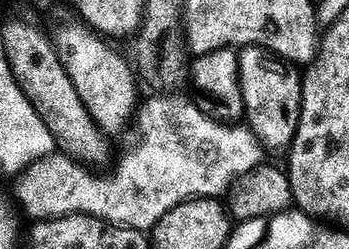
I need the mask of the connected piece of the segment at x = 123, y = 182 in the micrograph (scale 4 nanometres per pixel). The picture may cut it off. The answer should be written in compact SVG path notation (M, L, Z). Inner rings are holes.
M152 99L146 103L141 106L136 119L143 137L142 145L125 157L113 180L96 179L88 172L91 170L80 165L74 167L73 160L63 153L39 159L19 176L18 197L33 220L88 215L148 233L178 205L194 198L219 198L231 190L238 178L254 169L254 163L248 157L259 153L260 146L249 130L244 129L234 140L231 128L218 126L198 105L197 108L192 103L180 103L174 113L167 114L166 100ZM198 147L206 151L218 150L220 165L212 161L204 165L200 158L194 158Z

